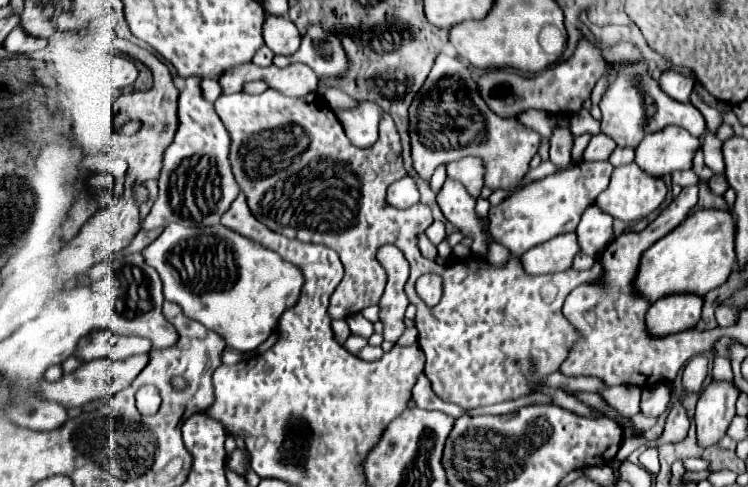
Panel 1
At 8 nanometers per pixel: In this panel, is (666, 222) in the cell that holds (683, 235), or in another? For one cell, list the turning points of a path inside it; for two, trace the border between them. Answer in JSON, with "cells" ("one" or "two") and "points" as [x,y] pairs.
{"cells":"two","points":[[651,303],[634,286],[643,253],[650,246],[658,242],[660,238],[672,232],[674,228],[677,228],[689,216],[689,213],[693,211]]}

